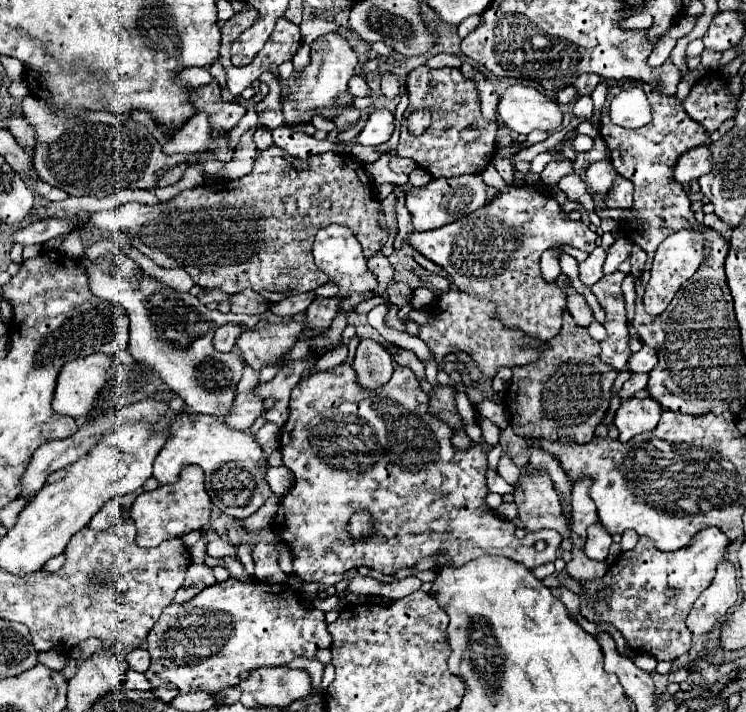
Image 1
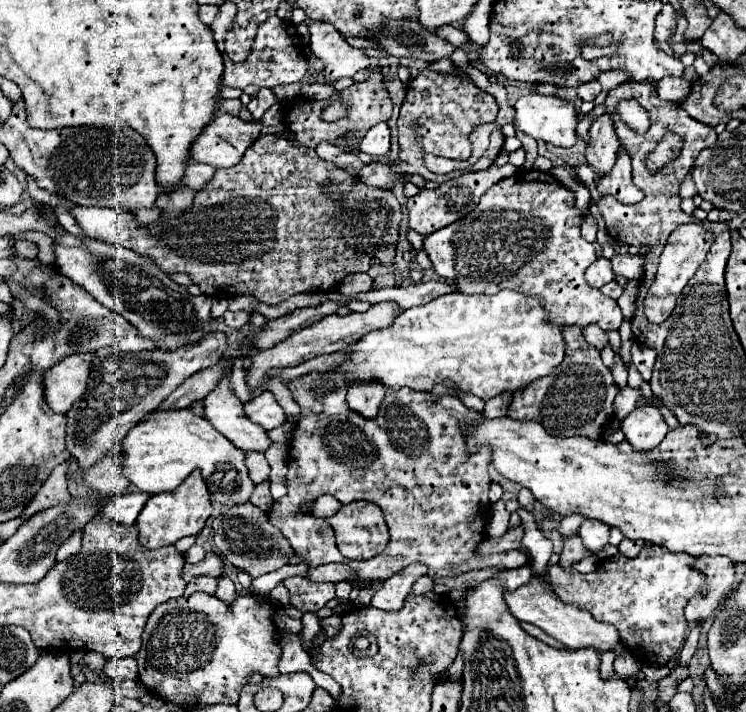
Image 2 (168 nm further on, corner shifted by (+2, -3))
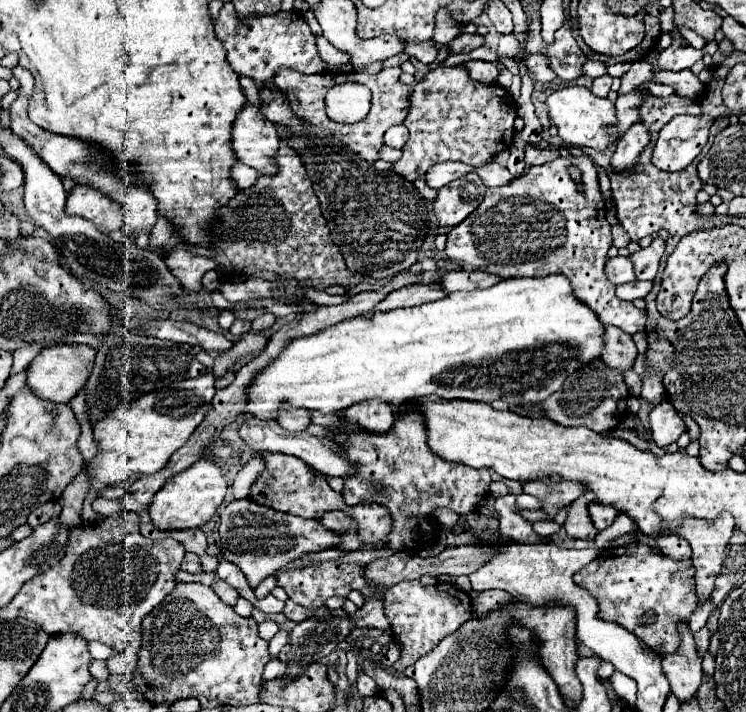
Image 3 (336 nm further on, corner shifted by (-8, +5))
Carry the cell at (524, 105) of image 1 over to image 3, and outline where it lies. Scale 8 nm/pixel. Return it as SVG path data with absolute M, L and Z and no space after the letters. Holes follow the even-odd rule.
M572 85L572 87L562 87L562 89L554 91L546 99L546 113L548 113L548 119L554 123L554 127L558 129L560 139L566 145L606 149L610 143L616 141L616 131L612 129L612 125L616 123L614 105L608 99L596 97L586 87Z

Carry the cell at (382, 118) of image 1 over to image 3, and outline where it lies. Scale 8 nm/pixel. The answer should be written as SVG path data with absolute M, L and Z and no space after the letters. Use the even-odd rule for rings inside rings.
M394 125L384 133L384 145L394 147L394 149L402 149L406 139L408 139L408 131L404 125Z

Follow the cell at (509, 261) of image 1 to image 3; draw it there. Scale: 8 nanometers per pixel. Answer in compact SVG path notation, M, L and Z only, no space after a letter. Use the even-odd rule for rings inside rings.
M570 157L570 159L554 159L544 165L534 165L528 169L526 175L512 179L508 185L502 187L490 187L486 191L484 201L478 205L470 217L466 217L458 227L450 229L446 235L446 255L452 263L456 263L460 269L470 271L486 271L492 275L498 275L500 279L510 277L544 277L552 273L566 275L570 279L574 297L588 305L598 319L604 325L620 327L622 331L634 335L638 331L644 331L646 313L636 309L632 303L622 301L614 293L614 285L604 275L604 263L608 247L612 245L612 233L610 223L606 221L606 209L604 201L598 189L598 177L596 167L590 157ZM570 165L578 167L582 171L582 185L584 193L578 191L578 185L570 177Z

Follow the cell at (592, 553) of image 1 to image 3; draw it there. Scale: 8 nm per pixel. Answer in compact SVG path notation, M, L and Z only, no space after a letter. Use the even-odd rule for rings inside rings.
M590 503L588 505L590 509L590 517L592 517L592 523L598 531L604 531L606 527L610 527L618 515L618 511L610 505L600 505L600 503Z

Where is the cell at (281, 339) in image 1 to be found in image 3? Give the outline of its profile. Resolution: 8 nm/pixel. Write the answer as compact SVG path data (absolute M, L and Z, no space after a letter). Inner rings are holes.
M416 283L416 285L406 285L402 289L396 289L392 293L388 293L372 311L364 313L366 317L372 317L374 313L384 313L384 311L392 311L398 307L416 307L428 301L436 301L446 297L442 293L442 287L438 283Z

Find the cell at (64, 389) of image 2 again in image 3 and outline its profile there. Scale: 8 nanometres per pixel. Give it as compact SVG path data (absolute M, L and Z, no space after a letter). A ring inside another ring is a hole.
M54 345L54 347L46 347L30 363L28 385L42 399L50 399L54 403L70 403L82 391L86 379L90 377L90 371L94 367L94 357L96 357L96 349L90 347L90 345Z

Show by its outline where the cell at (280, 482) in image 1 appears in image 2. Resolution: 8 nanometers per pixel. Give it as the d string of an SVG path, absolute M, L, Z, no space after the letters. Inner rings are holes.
M264 481L264 483L256 485L250 501L260 505L260 507L264 507L264 511L268 511L272 507L272 503L274 503L274 499L270 497L270 481Z

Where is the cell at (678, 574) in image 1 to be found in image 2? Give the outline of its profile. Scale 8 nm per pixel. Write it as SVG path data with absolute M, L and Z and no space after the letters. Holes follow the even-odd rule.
M654 545L644 547L634 559L624 555L606 559L586 575L552 565L548 579L562 601L578 603L588 609L596 621L612 623L620 631L622 643L638 653L642 661L666 665L678 655L686 639L688 623L684 619L684 607L700 583L704 583L704 575L688 567L692 559L692 555L672 553Z

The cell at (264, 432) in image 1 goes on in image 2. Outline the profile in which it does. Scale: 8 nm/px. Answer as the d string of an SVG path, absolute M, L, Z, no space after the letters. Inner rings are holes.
M248 453L246 455L246 467L248 467L248 475L250 475L254 485L266 481L268 475L270 475L270 465L268 465L266 457L260 457L258 453Z

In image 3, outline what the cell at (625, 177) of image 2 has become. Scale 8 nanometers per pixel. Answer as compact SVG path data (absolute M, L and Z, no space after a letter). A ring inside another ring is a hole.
M634 123L616 143L616 151L612 157L614 171L634 171L638 165L638 155L642 155L648 145L648 129L642 123Z

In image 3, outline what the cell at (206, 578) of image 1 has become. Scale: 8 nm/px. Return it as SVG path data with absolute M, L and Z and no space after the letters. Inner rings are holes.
M178 571L176 573L176 579L180 581L196 581L196 583L204 583L204 585L210 585L214 589L214 593L228 605L234 605L236 599L238 599L238 591L234 587L230 587L226 581L222 581L216 573L200 573L200 575L192 575L192 573L184 573L184 571Z

